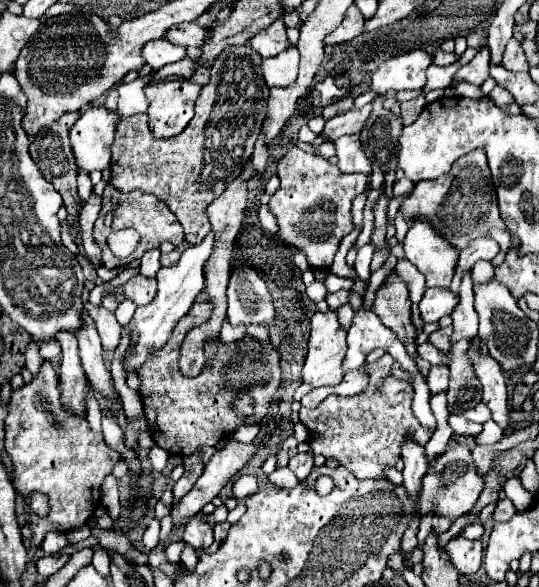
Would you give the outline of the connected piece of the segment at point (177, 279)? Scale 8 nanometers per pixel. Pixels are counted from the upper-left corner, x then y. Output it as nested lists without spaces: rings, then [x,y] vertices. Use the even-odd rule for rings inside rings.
[[[209,232],[201,244],[189,246],[189,248],[181,254],[181,258],[179,258],[179,262],[177,262],[175,266],[171,266],[171,268],[161,268],[161,270],[157,272],[159,290],[157,290],[155,300],[153,300],[151,304],[147,304],[147,306],[139,306],[139,308],[135,310],[133,320],[127,324],[127,330],[129,330],[131,338],[133,338],[133,334],[139,334],[139,336],[135,338],[135,346],[137,346],[137,348],[135,348],[135,354],[133,354],[131,358],[123,360],[125,368],[127,368],[127,366],[141,366],[141,364],[145,364],[145,362],[149,360],[151,352],[157,350],[157,348],[161,348],[161,344],[165,344],[165,342],[169,340],[175,324],[189,312],[191,304],[195,302],[195,298],[199,296],[199,292],[205,288],[203,266],[205,266],[205,262],[209,260],[211,254],[213,254],[213,232]]]

